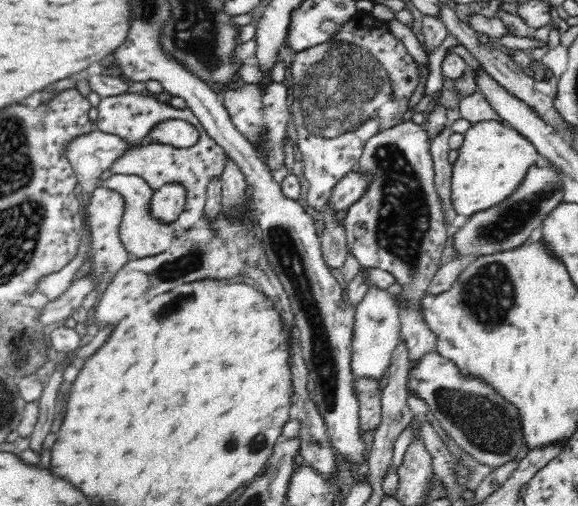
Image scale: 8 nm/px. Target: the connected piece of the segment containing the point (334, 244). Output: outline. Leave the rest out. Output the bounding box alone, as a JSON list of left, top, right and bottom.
[319,212,348,270]

